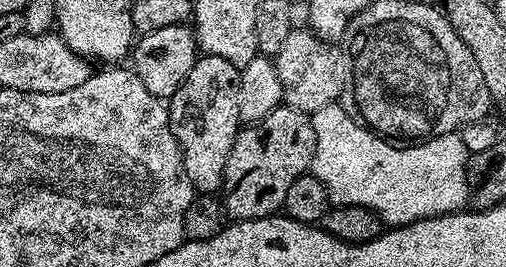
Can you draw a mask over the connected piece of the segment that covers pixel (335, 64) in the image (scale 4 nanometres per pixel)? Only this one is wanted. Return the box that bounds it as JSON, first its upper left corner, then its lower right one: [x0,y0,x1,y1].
[273,29,348,113]

